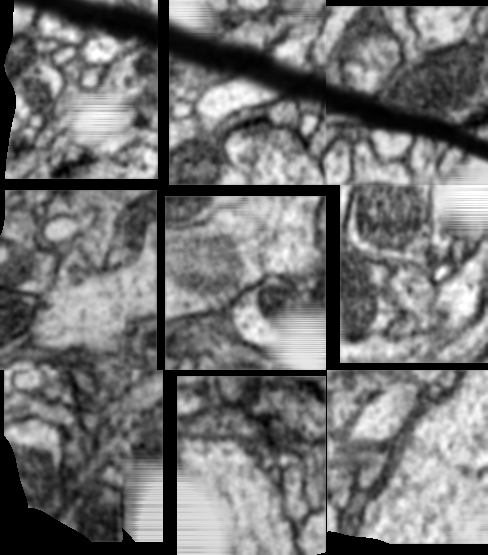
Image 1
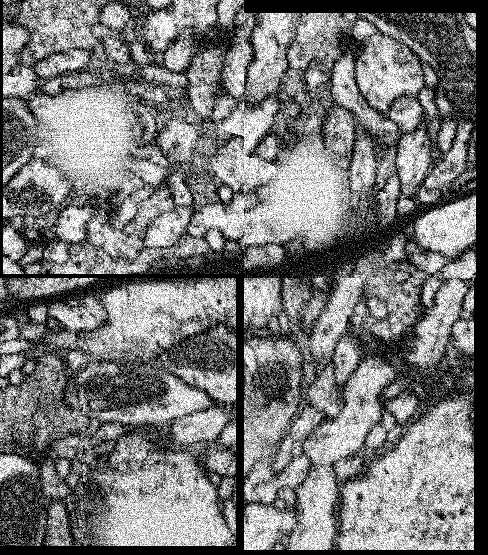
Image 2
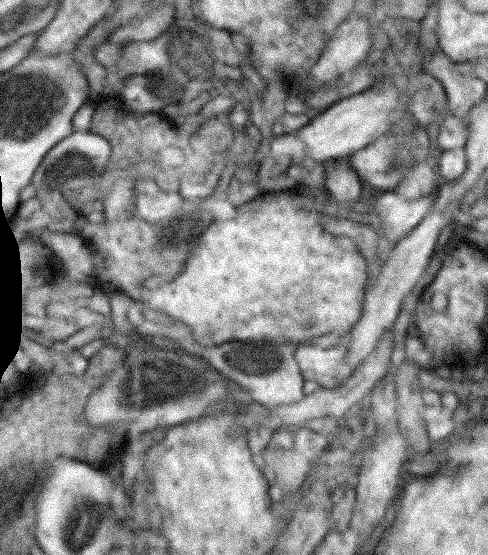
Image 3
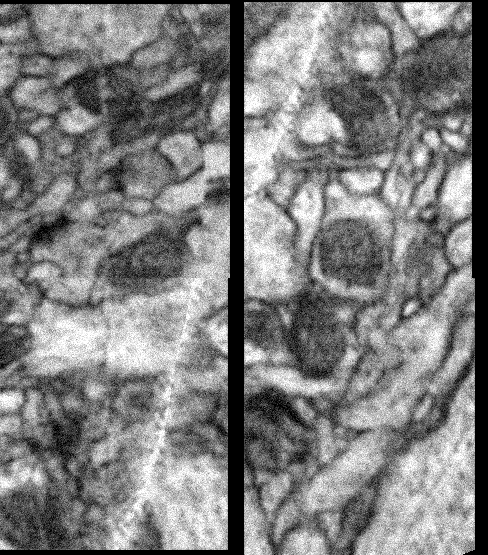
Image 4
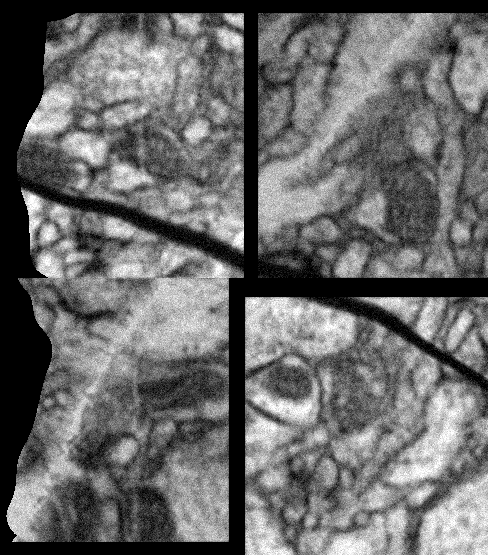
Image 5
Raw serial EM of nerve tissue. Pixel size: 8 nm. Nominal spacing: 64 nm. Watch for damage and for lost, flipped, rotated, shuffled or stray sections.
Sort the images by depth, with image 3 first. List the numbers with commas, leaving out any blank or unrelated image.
3, 2, 5, 4, 1

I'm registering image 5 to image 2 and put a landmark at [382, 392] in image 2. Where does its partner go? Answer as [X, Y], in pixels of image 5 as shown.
[460, 418]

